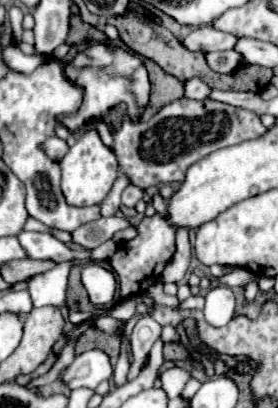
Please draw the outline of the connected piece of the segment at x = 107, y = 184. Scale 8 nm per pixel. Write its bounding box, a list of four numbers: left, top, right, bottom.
[59,129,119,207]

